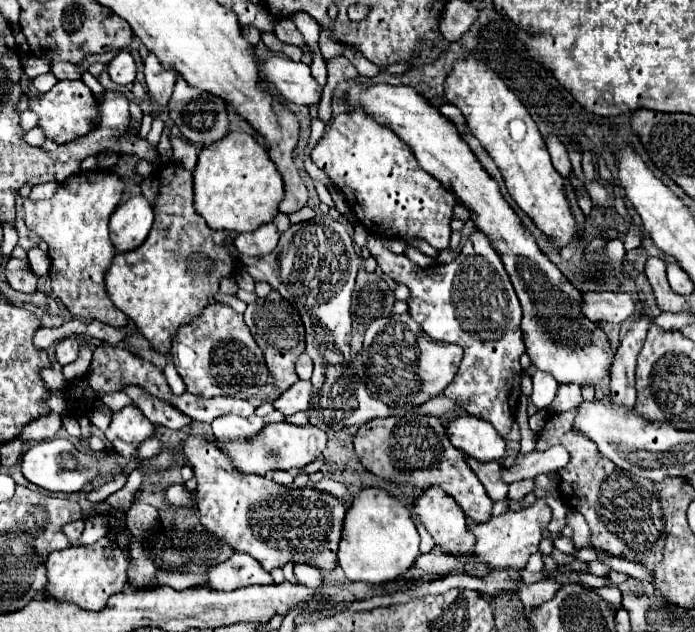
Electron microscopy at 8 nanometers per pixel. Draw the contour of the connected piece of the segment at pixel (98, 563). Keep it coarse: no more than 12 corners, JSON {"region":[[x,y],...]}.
{"region":[[108,536],[46,560],[48,596],[100,610],[126,586]]}

